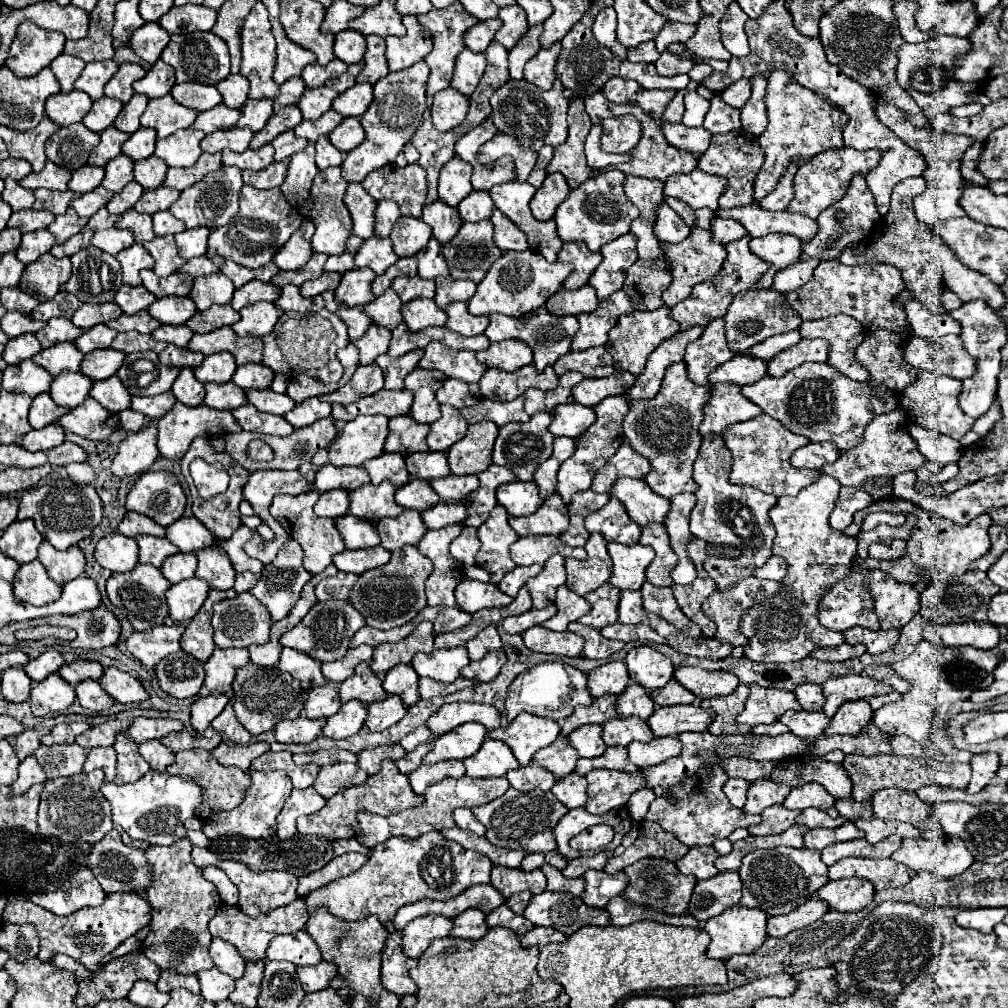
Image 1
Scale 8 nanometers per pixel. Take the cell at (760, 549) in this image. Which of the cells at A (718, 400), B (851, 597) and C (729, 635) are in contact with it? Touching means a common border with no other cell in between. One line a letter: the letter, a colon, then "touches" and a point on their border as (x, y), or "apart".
A: touches (712, 439)
B: apart
C: touches (734, 586)

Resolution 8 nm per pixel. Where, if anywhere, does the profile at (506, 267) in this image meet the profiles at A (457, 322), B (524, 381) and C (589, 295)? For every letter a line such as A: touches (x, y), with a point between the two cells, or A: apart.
A: touches (472, 313)
B: apart
C: touches (552, 295)

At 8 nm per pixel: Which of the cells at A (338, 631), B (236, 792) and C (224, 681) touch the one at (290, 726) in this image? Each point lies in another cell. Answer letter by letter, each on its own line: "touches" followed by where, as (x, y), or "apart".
A: apart
B: apart
C: apart

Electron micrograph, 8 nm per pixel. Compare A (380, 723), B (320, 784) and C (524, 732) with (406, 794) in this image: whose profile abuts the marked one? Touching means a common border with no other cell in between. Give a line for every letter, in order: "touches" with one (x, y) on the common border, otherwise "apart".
A: apart
B: touches (348, 787)
C: apart

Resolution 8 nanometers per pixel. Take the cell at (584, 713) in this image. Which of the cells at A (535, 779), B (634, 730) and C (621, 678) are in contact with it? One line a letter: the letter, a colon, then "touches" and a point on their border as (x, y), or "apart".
A: apart
B: touches (608, 720)
C: touches (604, 695)

